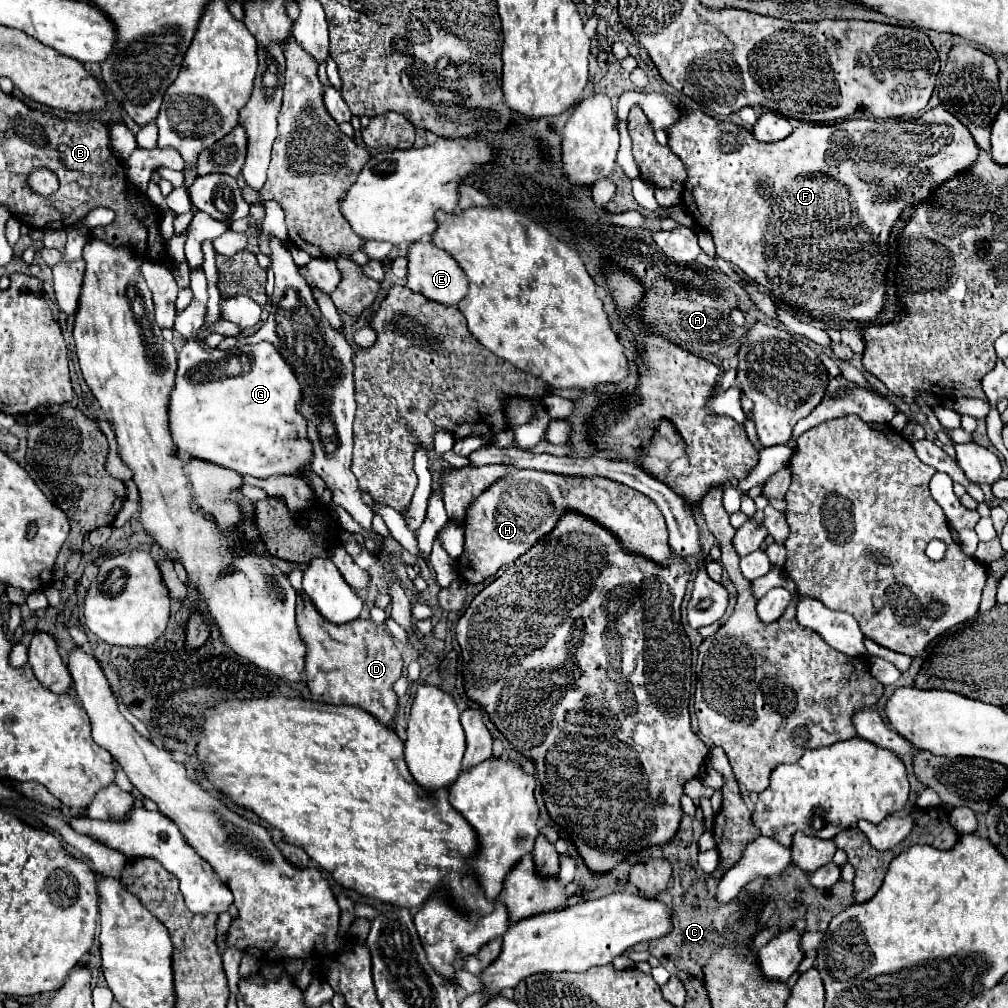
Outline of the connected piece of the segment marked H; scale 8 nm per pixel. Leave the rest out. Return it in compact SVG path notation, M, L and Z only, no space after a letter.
M514 470L492 482L470 502L464 520L466 552L456 560L458 574L470 584L484 582L502 566L526 554L542 536L550 534L556 520L570 510L590 516L590 520L602 524L602 528L610 528L610 534L618 536L626 552L646 556L660 566L668 564L672 548L668 544L664 516L642 492L604 476L562 476L540 470Z

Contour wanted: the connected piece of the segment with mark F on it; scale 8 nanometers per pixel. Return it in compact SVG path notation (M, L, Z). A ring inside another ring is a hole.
M680 106L680 120L666 128L668 132L668 146L674 154L680 156L680 160L686 166L686 190L690 192L690 202L696 206L696 222L702 226L702 230L712 234L712 240L716 244L716 254L722 260L728 260L736 264L748 278L752 278L756 284L764 286L774 298L790 304L796 312L818 318L822 322L862 322L872 324L874 318L882 312L884 298L886 298L886 262L882 244L886 244L886 238L890 234L890 228L898 220L902 210L912 210L914 204L922 202L930 196L932 188L940 186L948 178L960 174L966 166L974 164L978 158L978 146L964 124L960 124L946 108L936 106L916 118L906 120L842 120L834 124L804 124L798 126L788 138L780 142L758 142L752 138L752 132L736 126L732 122L720 122L716 118L710 118L698 108L684 108Z

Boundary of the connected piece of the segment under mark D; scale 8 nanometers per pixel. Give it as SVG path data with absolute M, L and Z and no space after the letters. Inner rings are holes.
M304 592L298 594L298 630L308 646L306 656L306 684L310 688L312 700L322 704L348 704L358 706L372 714L380 724L394 728L394 716L398 708L398 696L392 684L402 674L402 656L394 644L394 638L372 620L352 620L346 624L330 624L324 620L310 598Z

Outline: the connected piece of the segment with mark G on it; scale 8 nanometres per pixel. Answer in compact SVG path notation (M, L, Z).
M202 268L192 272L190 290L194 294L192 302L184 312L176 314L174 322L174 330L182 332L182 336L188 336L188 342L178 354L176 384L168 404L168 424L176 446L176 456L186 462L194 458L206 460L256 478L286 474L300 476L300 472L312 462L314 456L312 444L306 438L306 420L296 412L296 406L302 402L302 392L292 368L286 364L280 352L268 342L246 346L246 352L224 352L216 348L212 350L204 342L196 340L196 334L204 323L208 302L208 286Z

